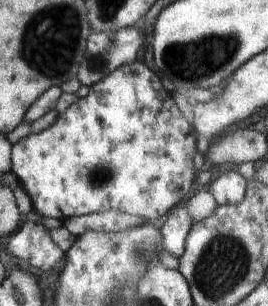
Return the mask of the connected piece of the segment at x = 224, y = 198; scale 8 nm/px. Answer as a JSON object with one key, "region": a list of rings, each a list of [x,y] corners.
{"region":[[[236,169],[216,173],[210,183],[209,193],[215,198],[217,207],[239,204],[245,196],[248,184]]]}

